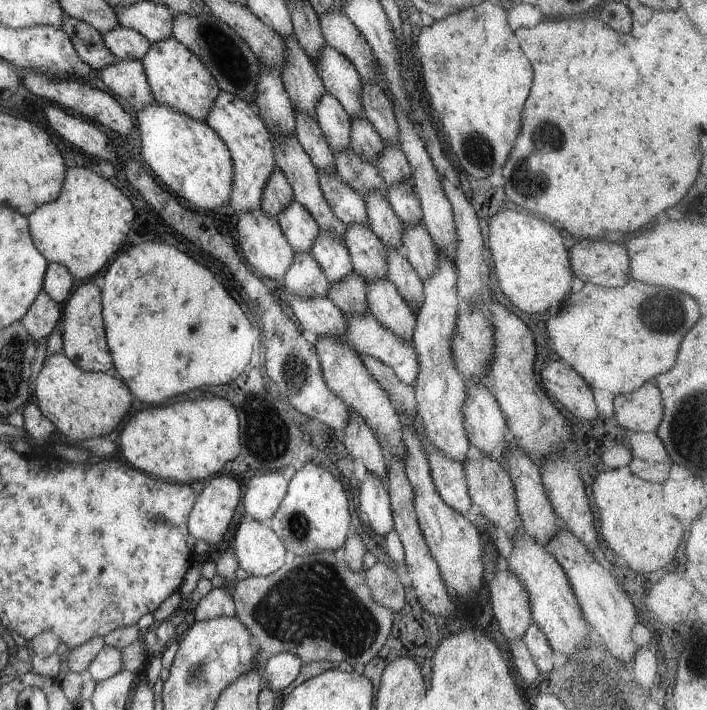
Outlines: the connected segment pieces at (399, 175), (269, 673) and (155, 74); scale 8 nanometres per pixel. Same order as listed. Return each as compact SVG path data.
M388 144L386 150L378 156L378 162L374 162L373 165L388 186L396 186L396 184L413 180L406 155L399 146L394 146L394 144Z
M290 653L269 656L263 670L270 690L278 692L294 682L296 676L300 674L302 665L300 658Z
M174 37L166 38L152 44L141 63L156 101L190 116L192 120L206 123L208 112L221 90L206 65L189 48Z

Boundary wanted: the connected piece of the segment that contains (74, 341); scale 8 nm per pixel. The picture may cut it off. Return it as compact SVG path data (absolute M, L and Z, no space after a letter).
M93 280L78 284L70 294L62 312L62 353L86 372L108 372L113 366L107 345L105 326L101 313L101 290Z

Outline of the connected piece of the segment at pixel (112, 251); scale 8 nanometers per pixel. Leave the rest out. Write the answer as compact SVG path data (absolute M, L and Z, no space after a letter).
M67 166L60 196L50 204L40 204L27 219L34 246L49 263L67 268L74 280L90 280L101 275L116 254L127 245L127 234L132 228L134 216L136 212L130 200L106 178L86 168Z

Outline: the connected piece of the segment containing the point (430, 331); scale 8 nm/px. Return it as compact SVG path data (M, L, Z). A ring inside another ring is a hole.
M438 254L438 266L432 278L423 282L424 304L415 316L413 345L418 354L418 378L416 378L415 399L418 414L424 422L424 432L428 440L442 450L443 454L464 462L473 453L464 428L464 402L468 383L456 368L452 356L452 338L456 332L456 320L461 309L457 296L457 270L454 262L444 254Z

